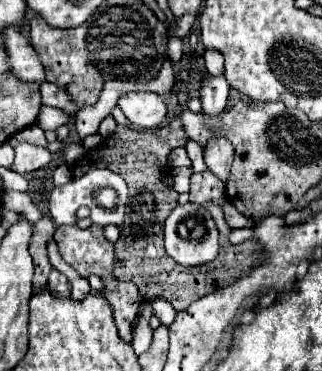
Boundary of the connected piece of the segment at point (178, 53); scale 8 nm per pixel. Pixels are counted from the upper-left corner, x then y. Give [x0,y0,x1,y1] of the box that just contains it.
[168,36,184,62]

